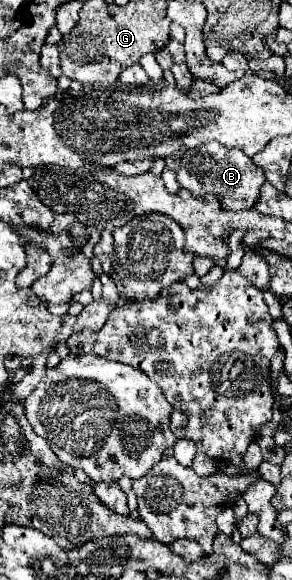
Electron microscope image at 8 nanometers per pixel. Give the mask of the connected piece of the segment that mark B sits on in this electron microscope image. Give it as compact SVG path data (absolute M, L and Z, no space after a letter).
M205 143L197 149L187 149L181 161L181 171L177 173L177 181L181 187L191 191L193 195L217 195L221 207L225 211L249 209L259 199L259 189L267 181L261 167L257 167L251 157L243 151L233 151L221 143Z

